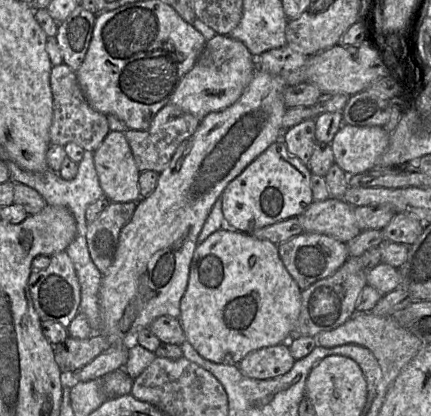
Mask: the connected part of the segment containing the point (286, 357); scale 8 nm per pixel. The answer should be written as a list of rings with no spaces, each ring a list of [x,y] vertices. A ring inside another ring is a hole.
[[[280,343],[248,353],[237,366],[250,378],[271,379],[287,373],[294,362],[288,343]]]

